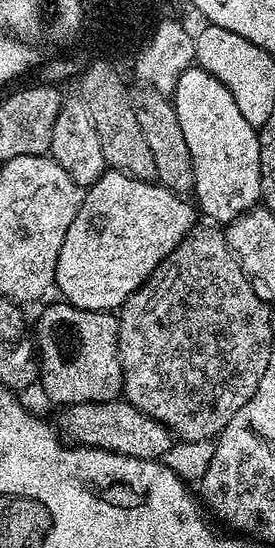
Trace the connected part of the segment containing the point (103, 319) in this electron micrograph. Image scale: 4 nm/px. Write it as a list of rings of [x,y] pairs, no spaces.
[[[56,300],[41,314],[41,323],[37,326],[37,338],[35,337],[35,353],[39,359],[39,386],[45,389],[45,394],[53,402],[58,402],[58,407],[78,406],[88,402],[116,402],[122,397],[123,383],[121,381],[121,361],[117,351],[117,320],[118,315],[103,310],[80,310],[77,306],[71,306],[64,300]]]

